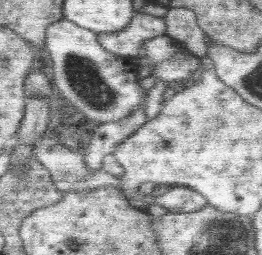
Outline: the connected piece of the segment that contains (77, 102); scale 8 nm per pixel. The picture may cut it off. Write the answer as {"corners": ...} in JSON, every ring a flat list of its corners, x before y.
{"corners":[[66,18,49,25,45,33,45,47,53,61,48,75,56,96,64,98,73,111,80,111,92,125,125,118,141,106,143,95,148,95,138,84,140,66,136,59,106,51,98,43,97,35]]}

